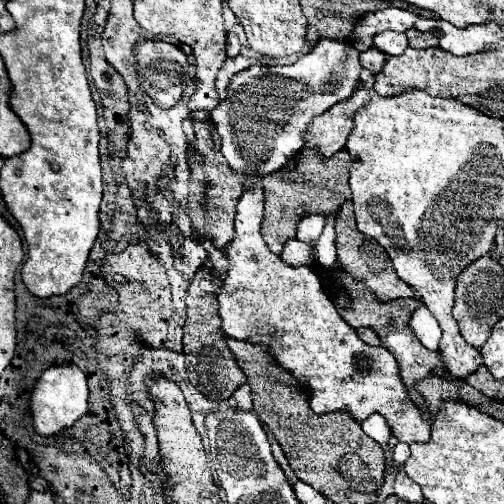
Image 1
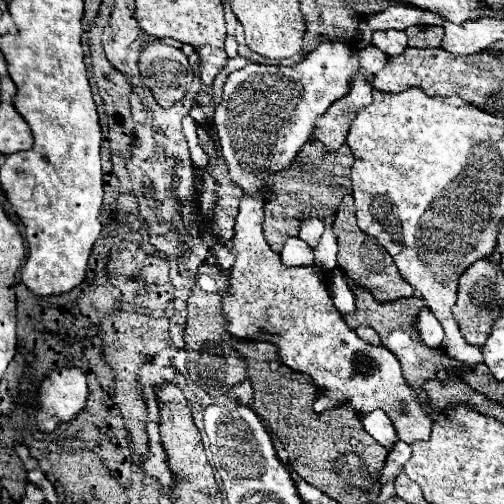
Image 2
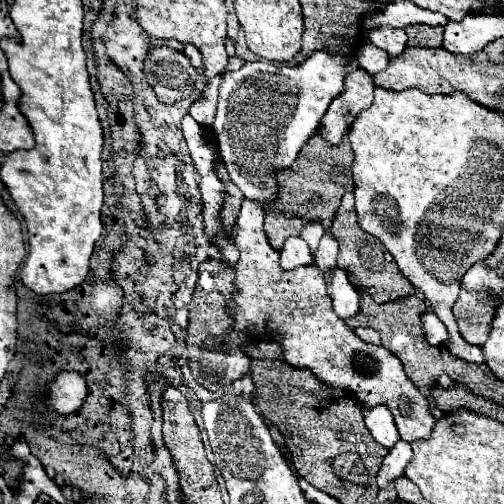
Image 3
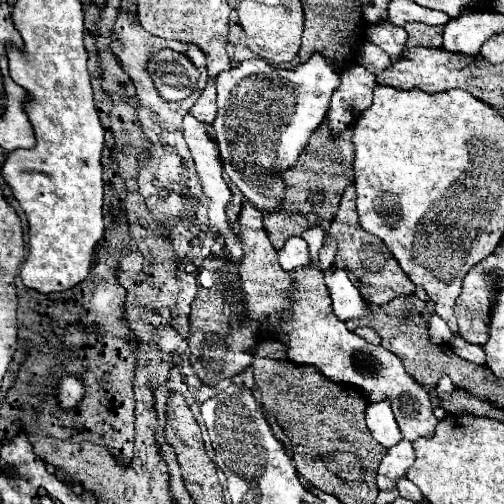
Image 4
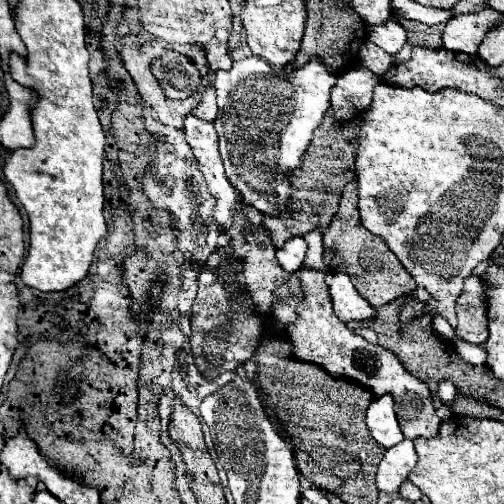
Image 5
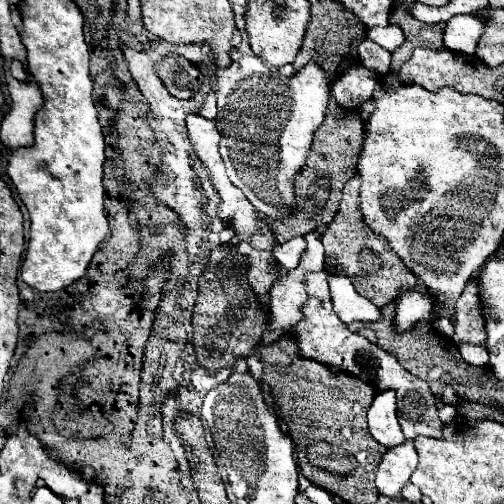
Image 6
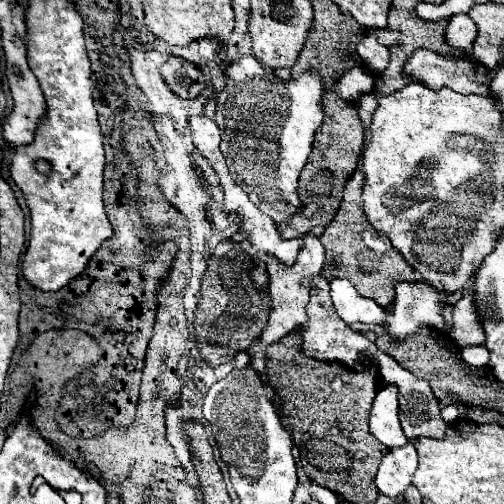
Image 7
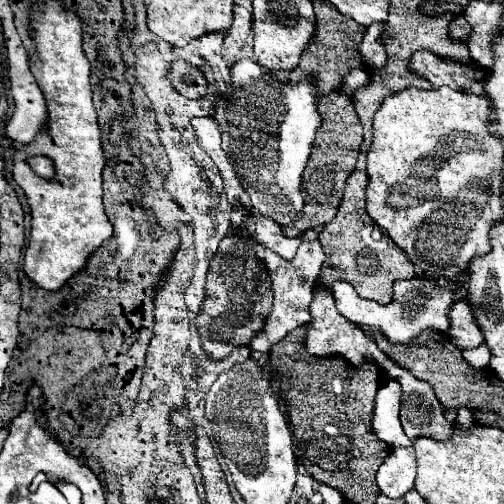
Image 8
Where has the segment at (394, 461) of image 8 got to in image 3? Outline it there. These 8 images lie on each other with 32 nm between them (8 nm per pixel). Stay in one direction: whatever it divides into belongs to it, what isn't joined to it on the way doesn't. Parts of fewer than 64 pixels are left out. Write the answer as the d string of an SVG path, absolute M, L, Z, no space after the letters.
M404 440L396 442L396 446L388 450L388 454L380 466L378 486L386 488L388 484L396 482L396 478L400 478L404 474L404 468L412 462L412 458L414 458L414 452L412 452L411 444Z

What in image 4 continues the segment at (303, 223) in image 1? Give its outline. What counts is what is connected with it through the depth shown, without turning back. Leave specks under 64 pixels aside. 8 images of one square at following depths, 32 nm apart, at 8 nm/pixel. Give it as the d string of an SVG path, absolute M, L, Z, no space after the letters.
M320 226L310 228L310 232L304 232L302 238L308 242L308 250L310 250L310 266L320 266L320 248L322 248L322 240L324 240L324 230Z

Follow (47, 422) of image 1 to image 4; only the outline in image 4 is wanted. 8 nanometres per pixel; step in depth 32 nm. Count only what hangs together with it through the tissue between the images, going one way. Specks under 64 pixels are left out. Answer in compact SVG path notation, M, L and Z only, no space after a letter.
M64 376L58 384L58 404L62 408L72 408L76 406L76 402L80 402L84 390L82 390L82 382L76 376Z

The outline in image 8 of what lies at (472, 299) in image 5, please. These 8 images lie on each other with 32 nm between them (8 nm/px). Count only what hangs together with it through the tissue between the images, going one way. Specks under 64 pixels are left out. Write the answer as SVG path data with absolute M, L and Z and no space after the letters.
M458 302L452 308L452 326L450 326L450 338L460 350L468 348L478 348L484 342L484 336L474 322L474 316L468 308L468 302Z

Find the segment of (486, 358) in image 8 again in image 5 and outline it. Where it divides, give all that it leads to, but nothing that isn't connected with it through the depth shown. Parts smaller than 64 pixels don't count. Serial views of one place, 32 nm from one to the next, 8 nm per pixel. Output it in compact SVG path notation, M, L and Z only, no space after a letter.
M454 340L454 346L456 346L456 352L470 364L486 364L486 350L482 346L474 346L474 344L468 344L464 340Z

